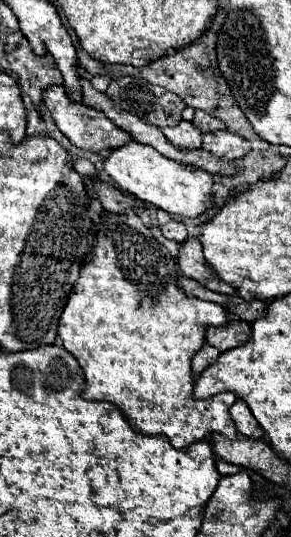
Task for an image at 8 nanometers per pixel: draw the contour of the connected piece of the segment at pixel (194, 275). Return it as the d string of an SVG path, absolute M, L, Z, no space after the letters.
M187 239L183 245L181 245L181 253L179 253L179 259L177 259L177 265L181 269L183 275L199 281L203 287L215 291L215 293L225 293L225 295L233 295L235 289L221 281L213 269L209 267L209 263L205 261L203 257L203 245L199 239Z

